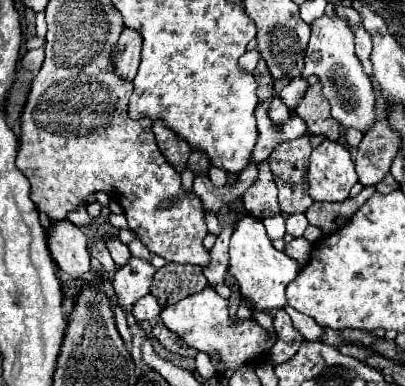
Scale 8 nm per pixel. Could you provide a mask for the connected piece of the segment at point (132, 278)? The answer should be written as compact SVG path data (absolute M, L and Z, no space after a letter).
M131 256L127 264L115 274L113 286L119 294L119 302L123 310L131 310L133 302L137 302L143 294L149 294L149 286L153 282L155 268L149 260Z

